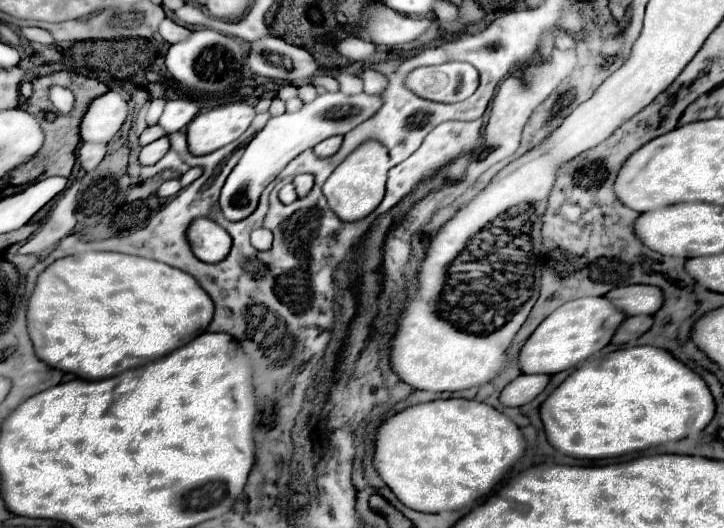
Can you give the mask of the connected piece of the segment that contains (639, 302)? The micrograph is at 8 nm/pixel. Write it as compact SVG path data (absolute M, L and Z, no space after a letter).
M622 286L608 292L614 306L626 312L626 316L654 316L664 306L664 292L656 286Z

